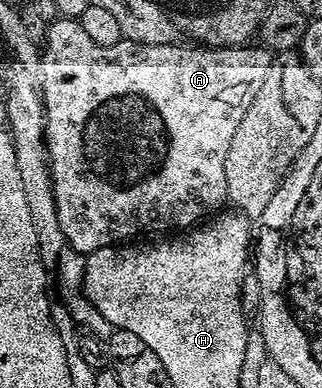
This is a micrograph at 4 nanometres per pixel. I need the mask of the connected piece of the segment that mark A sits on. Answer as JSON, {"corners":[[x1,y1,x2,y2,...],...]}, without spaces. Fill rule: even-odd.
{"corners":[[59,18,49,21,46,25,46,39,40,52,40,95,46,117,46,154,50,162,50,186,54,191,56,218,66,244,82,252,81,254,89,254,119,242,129,241,126,240,129,236,138,236,141,232,166,234,171,230,189,230,205,221,211,214,217,213,227,203,224,158,228,154,232,134,236,134,244,114,248,114,248,106,252,106,252,98,256,98,260,86,264,83,264,74,268,74,272,56,262,46,208,48,182,43,134,44,130,40,122,40,116,46,96,46,96,42,92,42,92,38,84,34,84,26,77,19]]}

